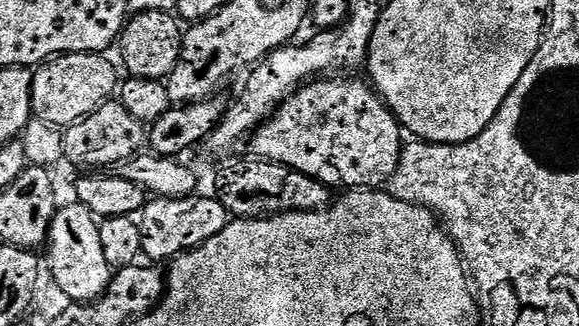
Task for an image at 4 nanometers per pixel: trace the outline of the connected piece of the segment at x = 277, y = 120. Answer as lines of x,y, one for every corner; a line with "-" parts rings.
323,76
318,80
308,81
306,84
299,87
290,98
287,98
276,110
274,116
268,122
264,122
254,134
250,135
249,143
251,142
251,150
256,159
264,162
276,162
282,166
293,168
297,172
301,172
310,178
316,178
328,188
334,186
343,186
342,188
379,188
390,182
391,178
397,172
399,161
403,155
405,145
405,131
399,124
399,119
396,118
394,110
383,101
378,90
370,81
355,78
359,76

